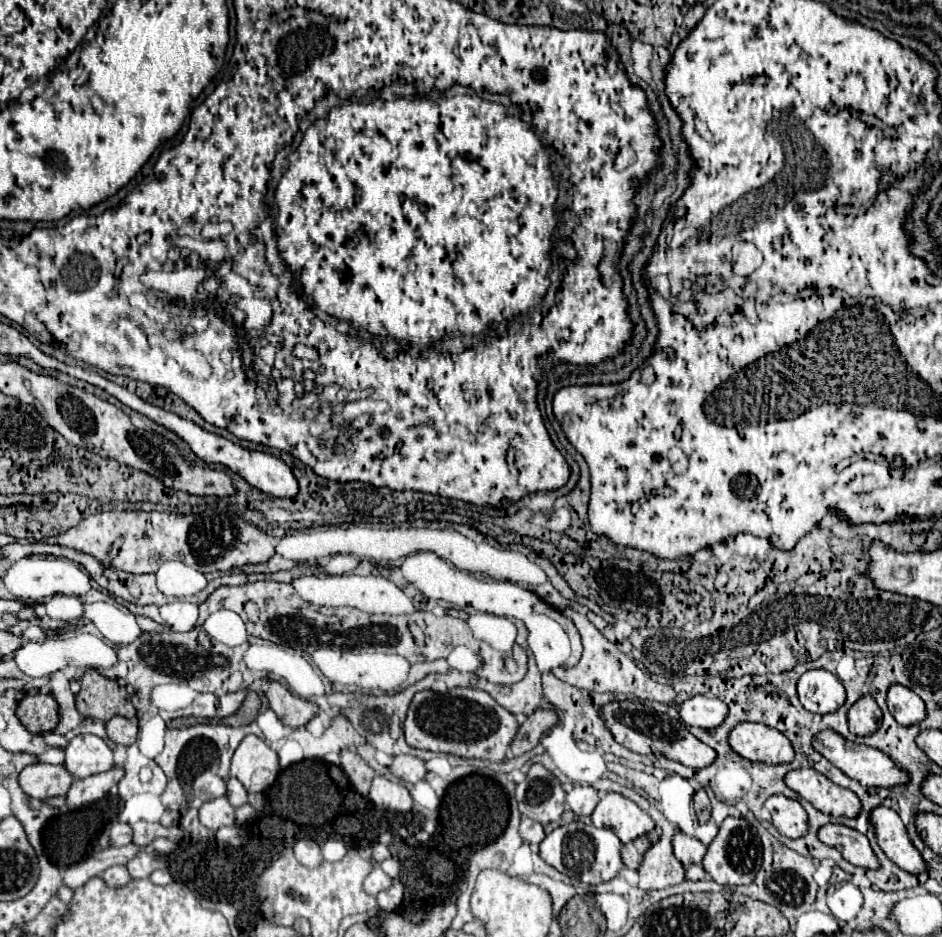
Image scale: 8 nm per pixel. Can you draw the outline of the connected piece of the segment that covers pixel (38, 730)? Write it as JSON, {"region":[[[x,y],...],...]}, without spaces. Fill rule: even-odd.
{"region":[[[28,694],[16,710],[20,722],[26,726],[26,730],[34,732],[34,734],[42,734],[42,732],[50,732],[58,726],[60,722],[60,714],[58,714],[58,704],[54,696],[46,696],[46,694]]]}

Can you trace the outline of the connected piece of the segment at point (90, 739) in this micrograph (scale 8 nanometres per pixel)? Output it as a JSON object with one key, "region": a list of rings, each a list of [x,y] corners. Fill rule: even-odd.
{"region":[[[94,734],[74,736],[66,746],[66,768],[74,778],[88,778],[108,772],[114,766],[112,750]]]}

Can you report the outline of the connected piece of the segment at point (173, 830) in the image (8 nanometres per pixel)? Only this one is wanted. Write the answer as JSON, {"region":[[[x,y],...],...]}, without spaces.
{"region":[[[140,820],[140,822],[136,822],[136,824],[132,824],[132,830],[134,830],[134,844],[138,844],[138,846],[146,846],[146,844],[150,844],[154,838],[168,838],[168,840],[172,840],[172,842],[178,842],[180,838],[182,838],[182,830],[178,830],[176,826],[162,826],[160,822],[144,822],[144,820]]]}

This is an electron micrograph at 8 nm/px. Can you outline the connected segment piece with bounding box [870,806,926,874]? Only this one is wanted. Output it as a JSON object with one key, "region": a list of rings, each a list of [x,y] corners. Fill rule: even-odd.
{"region":[[[884,806],[872,808],[870,822],[876,834],[878,846],[894,864],[898,864],[902,870],[912,874],[920,874],[926,870],[926,864],[920,852],[912,846],[900,816],[892,808],[884,808]]]}

